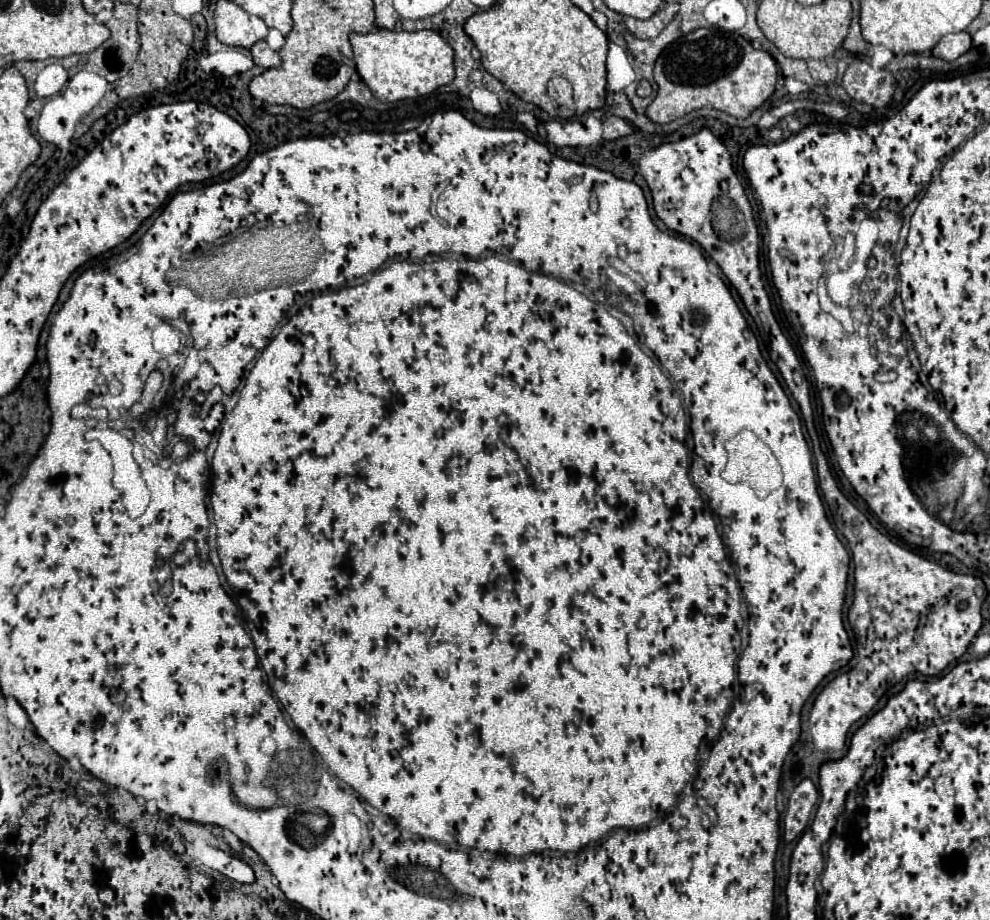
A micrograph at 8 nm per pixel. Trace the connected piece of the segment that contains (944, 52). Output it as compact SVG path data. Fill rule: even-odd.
M952 32L952 34L946 34L934 48L932 48L932 54L936 58L942 58L942 60L956 60L960 58L964 52L968 52L972 48L972 36L968 32Z

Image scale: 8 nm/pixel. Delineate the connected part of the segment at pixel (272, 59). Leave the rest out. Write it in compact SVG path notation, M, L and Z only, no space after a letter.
M264 40L256 42L256 44L250 48L250 52L252 52L252 60L254 60L258 66L262 66L262 68L280 66L280 56L278 56L278 52L274 52Z

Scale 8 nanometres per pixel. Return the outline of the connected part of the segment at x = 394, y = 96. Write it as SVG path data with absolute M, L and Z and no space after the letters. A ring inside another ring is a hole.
M374 28L366 34L350 34L358 78L364 80L376 100L398 102L404 98L418 98L448 84L454 78L454 50L434 30L386 30Z

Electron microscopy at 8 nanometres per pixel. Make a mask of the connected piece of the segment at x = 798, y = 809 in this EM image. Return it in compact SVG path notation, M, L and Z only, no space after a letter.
M810 780L800 782L790 794L784 814L784 842L794 842L810 822L810 814L818 804L818 790Z

